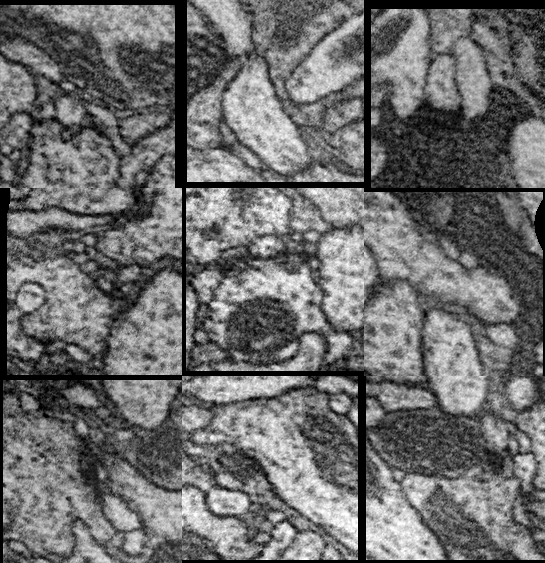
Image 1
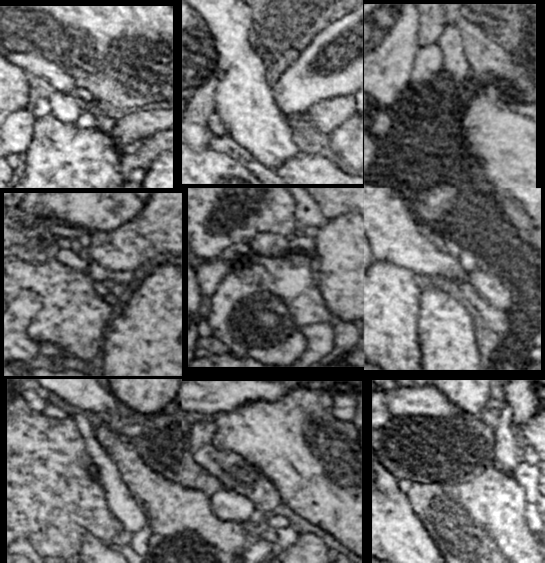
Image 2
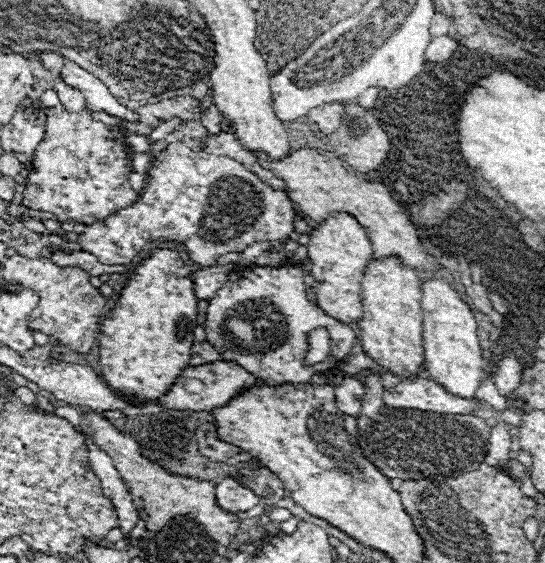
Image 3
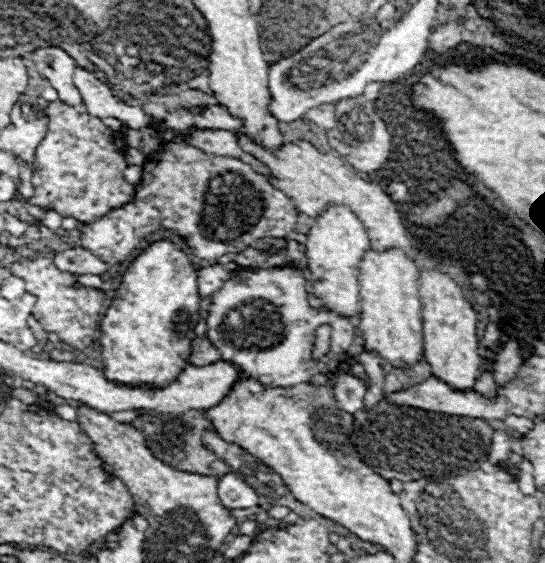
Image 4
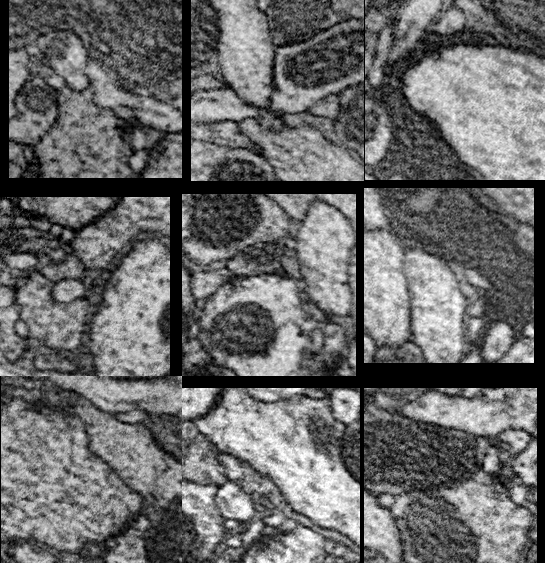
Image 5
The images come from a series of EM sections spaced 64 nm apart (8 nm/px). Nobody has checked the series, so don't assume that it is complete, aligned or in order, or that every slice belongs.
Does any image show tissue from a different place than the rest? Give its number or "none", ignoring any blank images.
none

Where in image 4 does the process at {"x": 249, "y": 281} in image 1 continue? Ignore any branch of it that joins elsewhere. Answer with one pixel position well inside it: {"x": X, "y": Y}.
{"x": 243, "y": 320}

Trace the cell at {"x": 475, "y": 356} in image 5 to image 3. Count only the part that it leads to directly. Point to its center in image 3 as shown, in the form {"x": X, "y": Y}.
{"x": 488, "y": 392}

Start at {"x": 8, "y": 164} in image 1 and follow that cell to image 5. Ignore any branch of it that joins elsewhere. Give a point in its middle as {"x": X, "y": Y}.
{"x": 13, "y": 152}

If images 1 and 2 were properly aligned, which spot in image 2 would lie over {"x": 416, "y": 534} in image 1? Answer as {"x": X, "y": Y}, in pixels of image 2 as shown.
{"x": 422, "y": 542}

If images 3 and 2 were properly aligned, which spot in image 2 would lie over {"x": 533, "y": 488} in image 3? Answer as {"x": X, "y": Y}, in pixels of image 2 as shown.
{"x": 541, "y": 492}

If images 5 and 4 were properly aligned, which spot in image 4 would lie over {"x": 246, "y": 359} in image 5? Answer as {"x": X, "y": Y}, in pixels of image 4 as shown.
{"x": 254, "y": 353}

